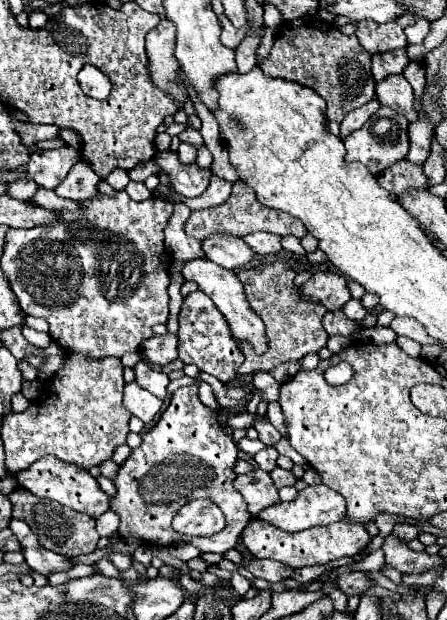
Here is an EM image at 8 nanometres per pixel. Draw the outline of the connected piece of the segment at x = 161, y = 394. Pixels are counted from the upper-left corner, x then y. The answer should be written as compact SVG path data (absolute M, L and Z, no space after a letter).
M137 362L135 364L135 382L141 386L141 388L145 388L145 390L149 390L151 394L155 394L157 398L165 398L167 396L167 384L169 384L169 378L167 378L167 374L165 372L157 372L157 370L151 370L145 362Z

